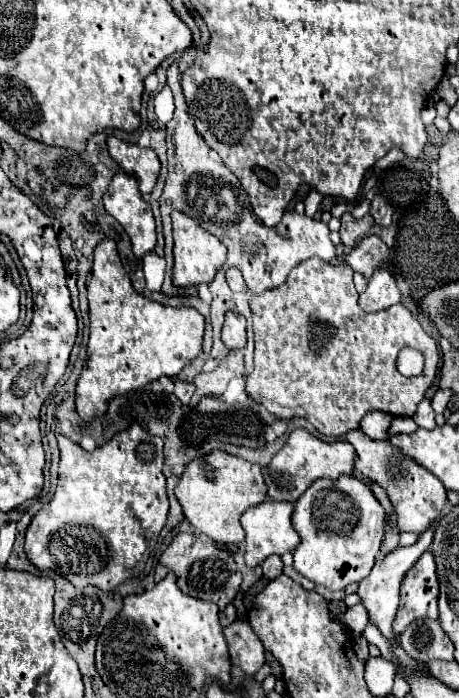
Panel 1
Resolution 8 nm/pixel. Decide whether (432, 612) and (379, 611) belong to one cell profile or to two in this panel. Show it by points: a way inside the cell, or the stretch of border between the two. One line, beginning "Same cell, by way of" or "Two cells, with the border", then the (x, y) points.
Two cells, with the border (396, 636), (393, 631), (393, 621), (399, 604), (399, 591), (402, 580), (408, 573), (408, 570), (418, 562), (421, 555), (429, 551)

